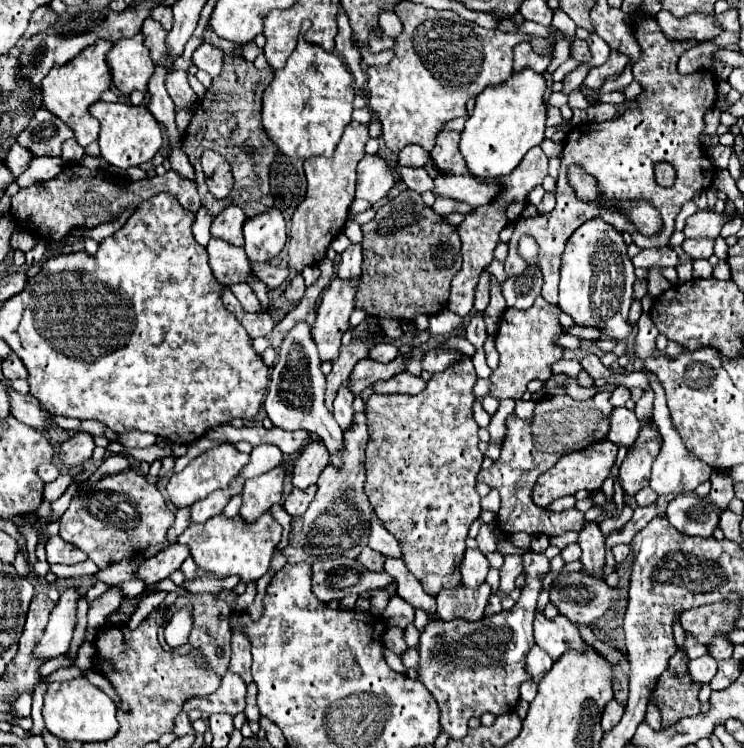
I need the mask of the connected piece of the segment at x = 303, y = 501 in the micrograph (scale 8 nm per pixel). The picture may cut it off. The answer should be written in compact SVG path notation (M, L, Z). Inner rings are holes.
M310 485L308 489L292 489L292 493L286 497L286 501L284 501L284 509L292 515L292 517L300 517L306 509L308 509L308 505L310 505L310 501L314 499L314 495L316 495L316 489L318 489L318 485Z

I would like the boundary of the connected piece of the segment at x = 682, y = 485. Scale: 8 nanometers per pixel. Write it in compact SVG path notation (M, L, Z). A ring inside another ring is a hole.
M648 373L648 379L650 379L650 385L656 393L656 399L654 399L654 423L658 425L660 429L660 435L662 435L662 451L660 455L656 457L654 465L652 465L652 475L650 475L650 487L658 493L658 495L678 495L678 493L692 493L700 483L704 483L706 479L710 479L710 473L712 469L702 463L700 459L696 459L680 441L680 435L676 433L674 425L672 425L672 419L670 419L670 411L666 407L666 397L664 397L664 389L662 385L658 383L658 379Z

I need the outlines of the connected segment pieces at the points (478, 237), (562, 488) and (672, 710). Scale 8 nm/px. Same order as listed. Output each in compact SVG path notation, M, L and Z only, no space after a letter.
M540 147L530 149L530 153L524 157L524 161L520 161L520 165L508 175L508 177L492 177L492 181L486 181L486 185L496 183L500 185L500 193L494 197L492 203L488 205L480 205L474 207L472 213L466 213L464 221L460 225L456 225L456 231L460 235L462 241L462 269L456 273L456 277L452 279L452 291L450 291L450 299L448 299L448 309L460 317L468 315L474 307L474 287L478 283L478 275L480 271L490 265L492 261L492 251L500 241L500 231L506 225L512 225L520 219L522 211L528 205L528 193L540 185L544 181L548 173L548 157L544 155L544 151Z
M604 439L604 441L598 441L598 445L588 445L588 449L562 455L560 461L538 479L532 495L534 503L540 507L548 507L548 503L552 503L554 499L564 495L574 495L580 489L598 491L616 461L616 453L618 453L618 445L612 445L612 441Z
M666 669L656 685L656 703L662 713L662 725L672 725L682 717L698 715L698 691L700 687L690 681L690 675L678 679Z

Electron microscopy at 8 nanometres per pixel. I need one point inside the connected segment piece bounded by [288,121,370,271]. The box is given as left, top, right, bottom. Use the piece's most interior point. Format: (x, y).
(319, 219)

